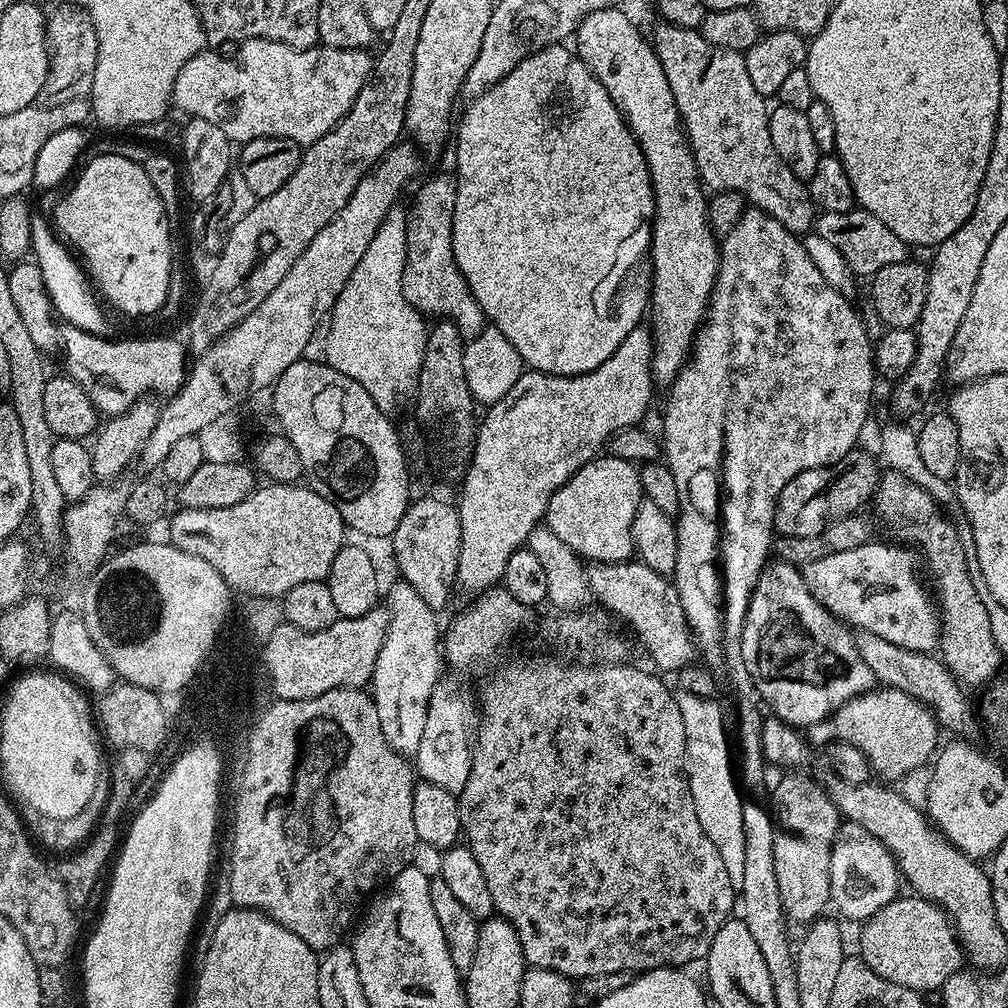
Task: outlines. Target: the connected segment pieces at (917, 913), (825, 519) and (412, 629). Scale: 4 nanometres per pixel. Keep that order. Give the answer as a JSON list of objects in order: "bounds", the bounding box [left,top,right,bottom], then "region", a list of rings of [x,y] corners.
[{"bounds":[858,895,966,994],"region":[[[907,895],[891,900],[863,921],[858,955],[866,967],[884,980],[921,994],[935,993],[950,974],[965,967],[966,957],[948,913],[939,904],[923,900],[921,896]]]},{"bounds":[772,450,882,537],"region":[[[863,450],[849,452],[837,464],[802,470],[802,474],[794,474],[794,478],[782,486],[782,494],[778,494],[776,499],[772,527],[780,536],[806,537],[818,534],[826,525],[859,513],[860,507],[867,500],[869,503],[875,495],[881,475],[882,468],[877,457],[871,451]]]},{"bounds":[370,582,442,758],"region":[[[397,582],[397,584],[387,585],[386,588],[386,607],[389,611],[388,614],[388,633],[384,636],[382,646],[378,650],[378,662],[374,666],[372,671],[372,679],[370,681],[370,695],[376,702],[376,709],[378,710],[378,722],[382,726],[382,732],[384,737],[395,752],[400,753],[401,757],[412,758],[415,757],[418,746],[422,742],[422,730],[426,730],[426,714],[428,713],[428,700],[432,696],[432,692],[436,689],[436,685],[441,683],[442,676],[440,676],[440,664],[442,668],[442,624],[436,621],[438,616],[437,609],[426,606],[426,602],[422,602],[422,598],[418,598],[418,593],[414,591],[414,586],[403,582]]]}]

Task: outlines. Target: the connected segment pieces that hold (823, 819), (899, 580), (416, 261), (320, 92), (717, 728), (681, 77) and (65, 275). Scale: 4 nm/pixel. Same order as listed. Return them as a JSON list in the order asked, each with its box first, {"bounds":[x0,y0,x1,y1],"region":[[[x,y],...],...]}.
[{"bounds":[771,774,842,926],"region":[[[784,774],[772,792],[771,811],[776,822],[776,837],[774,838],[774,872],[778,874],[778,890],[782,894],[784,911],[789,921],[797,920],[801,926],[823,917],[824,907],[829,907],[830,894],[830,854],[834,846],[836,831],[842,823],[840,812],[828,796],[827,787],[808,776],[800,774]]]},{"bounds":[803,542,940,653],"region":[[[869,542],[854,550],[842,550],[842,554],[826,554],[826,558],[803,565],[805,586],[812,597],[837,620],[849,625],[857,624],[857,629],[872,631],[879,638],[906,650],[935,653],[940,643],[940,618],[929,589],[926,584],[924,589],[923,582],[916,577],[917,557],[907,547],[895,548],[892,544],[876,543]]]},{"bounds":[402,175,486,341],"region":[[[451,175],[436,176],[417,190],[412,200],[412,209],[409,207],[406,212],[408,253],[402,274],[402,290],[410,306],[417,308],[425,317],[453,321],[460,328],[461,336],[469,341],[482,334],[486,327],[486,317],[454,258],[452,223],[455,201],[456,181]]]},{"bounds":[171,38,374,146],"region":[[[254,38],[253,40],[243,41],[243,43],[241,43],[237,48],[240,49],[237,50],[236,56],[219,56],[219,54],[216,52],[205,50],[198,53],[198,55],[194,58],[190,58],[189,60],[187,60],[186,63],[182,66],[182,70],[178,70],[178,78],[176,79],[176,81],[174,82],[174,86],[172,87],[171,103],[175,105],[175,107],[177,104],[177,106],[185,112],[185,117],[205,120],[206,122],[214,122],[222,131],[224,131],[224,133],[226,134],[226,138],[230,138],[233,142],[240,146],[248,144],[250,141],[257,140],[258,138],[278,138],[279,136],[281,136],[284,140],[292,140],[295,142],[295,144],[301,146],[307,146],[314,143],[315,140],[317,140],[318,138],[322,138],[327,132],[329,132],[331,128],[335,126],[337,122],[347,114],[347,112],[350,110],[350,106],[354,102],[354,98],[358,98],[358,94],[362,90],[362,86],[366,83],[368,77],[372,75],[372,66],[374,63],[374,56],[371,51],[361,50],[358,48],[329,48],[327,46],[317,46],[315,48],[291,48],[288,44],[283,44],[282,42],[274,42],[273,40],[267,40],[266,38]]]},{"bounds":[675,690,746,886],"region":[[[680,690],[675,693],[675,698],[678,710],[682,710],[682,722],[686,726],[686,771],[698,822],[702,822],[706,838],[714,842],[714,847],[726,866],[726,874],[730,874],[730,882],[739,886],[746,866],[746,834],[742,828],[745,801],[740,800],[741,789],[734,775],[734,760],[730,755],[730,736],[726,731],[726,720],[724,724],[724,712],[715,704],[715,699],[707,696]]]},{"bounds":[654,22,817,238],"region":[[[665,22],[657,25],[654,47],[662,62],[662,70],[666,70],[680,119],[686,125],[686,139],[696,158],[701,181],[712,190],[741,192],[749,205],[763,209],[782,222],[786,230],[801,238],[807,236],[813,231],[817,209],[808,195],[805,181],[796,177],[790,166],[778,158],[778,150],[774,150],[774,142],[770,142],[770,104],[766,97],[754,90],[754,82],[750,82],[750,73],[746,70],[744,53],[712,45],[699,31],[690,28],[679,28],[677,24]]]},{"bounds":[31,214,108,335],"region":[[[34,214],[31,218],[31,244],[35,263],[42,270],[43,282],[46,284],[47,293],[50,294],[53,311],[69,327],[78,328],[92,335],[105,335],[108,322],[100,306],[101,301],[92,289],[87,273],[79,261],[70,256],[69,247],[57,238],[51,225],[47,224],[44,217]]]}]

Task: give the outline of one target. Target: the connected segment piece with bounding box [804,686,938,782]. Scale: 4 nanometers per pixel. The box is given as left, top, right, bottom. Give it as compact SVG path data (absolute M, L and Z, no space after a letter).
M880 686L847 700L837 712L816 724L807 725L804 737L814 748L824 748L833 742L858 746L858 750L866 754L869 766L881 781L900 782L909 773L923 769L923 764L927 765L933 759L938 748L936 730L937 719L928 705L900 689Z

